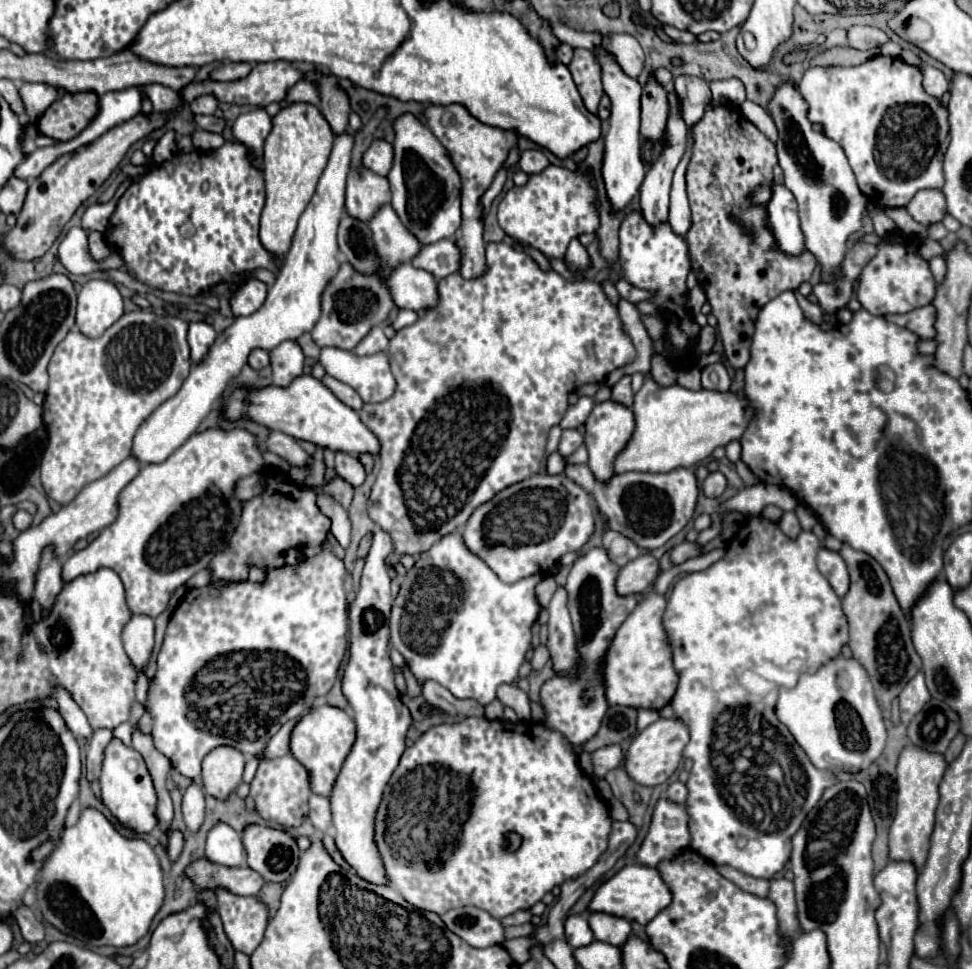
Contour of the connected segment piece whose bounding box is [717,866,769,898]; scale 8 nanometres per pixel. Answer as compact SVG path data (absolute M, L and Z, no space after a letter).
M717 866L717 870L729 878L733 884L737 884L743 892L749 892L749 894L755 894L759 898L765 898L769 894L769 880L759 880L759 878L753 878L753 876L747 876L747 874L741 874L729 866Z

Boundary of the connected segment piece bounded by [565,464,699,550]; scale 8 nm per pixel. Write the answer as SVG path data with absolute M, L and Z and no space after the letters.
M587 464L567 466L565 474L591 494L599 514L605 518L603 530L615 530L633 540L641 550L655 550L679 534L693 518L699 484L689 468L677 468L665 474L625 472L615 474L609 482L599 482Z

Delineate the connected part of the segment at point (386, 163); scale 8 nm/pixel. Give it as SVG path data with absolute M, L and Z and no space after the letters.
M373 138L371 146L363 154L363 166L379 176L387 176L393 164L393 144L383 138Z

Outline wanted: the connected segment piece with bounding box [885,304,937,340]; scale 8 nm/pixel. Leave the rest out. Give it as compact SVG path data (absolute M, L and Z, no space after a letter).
M927 304L923 308L917 308L917 310L911 310L907 314L887 314L885 318L897 326L907 326L909 330L915 330L915 334L921 338L921 340L929 340L929 338L935 338L935 316L937 312L933 310L933 304Z

